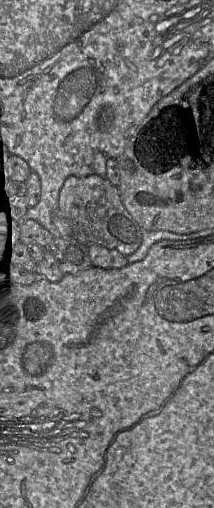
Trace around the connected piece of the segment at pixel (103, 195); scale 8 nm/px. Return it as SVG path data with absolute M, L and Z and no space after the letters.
M97 175L66 178L59 191L57 215L69 221L72 237L86 246L96 244L127 257L138 249L142 241L144 230L125 209L118 188Z

